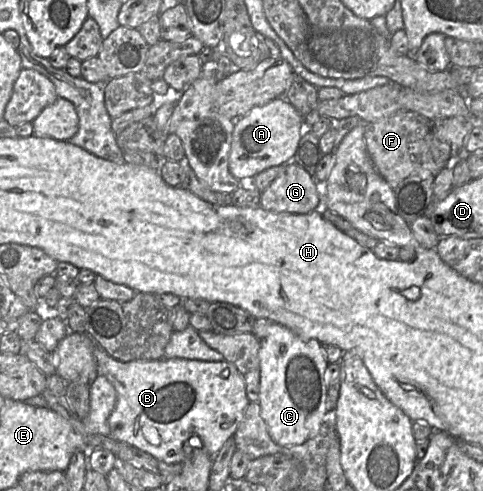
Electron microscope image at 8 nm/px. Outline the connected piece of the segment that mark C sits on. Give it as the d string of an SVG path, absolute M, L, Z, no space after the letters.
M271 323L268 334L260 340L259 361L258 404L273 441L282 447L292 447L317 436L328 414L325 371L329 363L322 344L316 339L305 340L281 324Z

